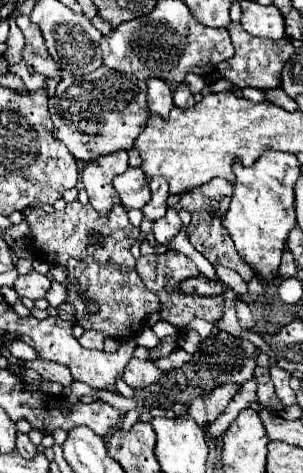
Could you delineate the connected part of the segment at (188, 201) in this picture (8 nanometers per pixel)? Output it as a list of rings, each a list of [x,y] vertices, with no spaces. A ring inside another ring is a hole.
[[[214,178],[214,180],[210,180],[208,184],[200,186],[194,192],[184,192],[180,196],[180,206],[192,214],[192,220],[190,220],[190,226],[188,226],[188,238],[190,238],[192,246],[202,256],[206,256],[212,264],[228,266],[228,268],[236,270],[242,276],[244,282],[250,282],[250,278],[254,276],[254,272],[246,264],[242,264],[244,260],[236,252],[234,242],[232,242],[228,230],[222,224],[222,216],[226,214],[228,204],[230,204],[230,194],[232,194],[232,184],[226,182],[226,180],[222,180],[222,178]]]

